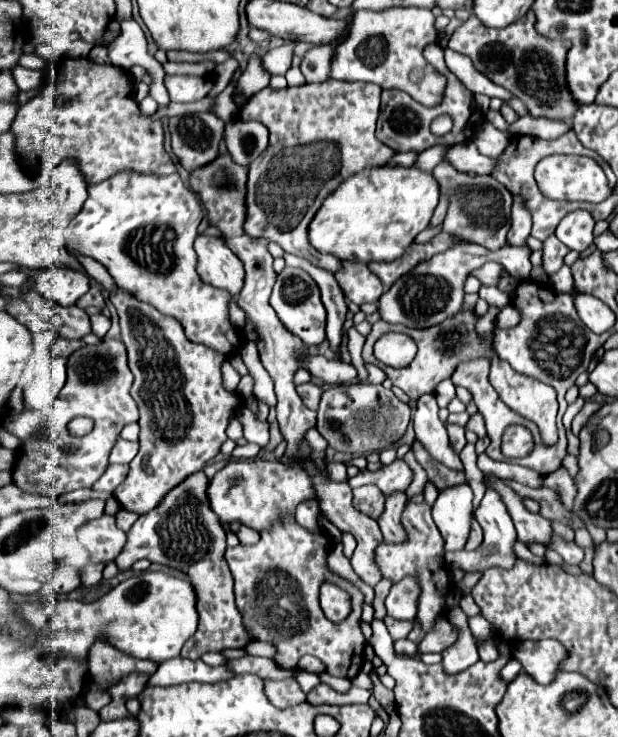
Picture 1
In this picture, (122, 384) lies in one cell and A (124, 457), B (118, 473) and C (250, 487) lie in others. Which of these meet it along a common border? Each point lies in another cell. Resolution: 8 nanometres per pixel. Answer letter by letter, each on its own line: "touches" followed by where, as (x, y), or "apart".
A: touches (111, 450)
B: touches (100, 475)
C: apart

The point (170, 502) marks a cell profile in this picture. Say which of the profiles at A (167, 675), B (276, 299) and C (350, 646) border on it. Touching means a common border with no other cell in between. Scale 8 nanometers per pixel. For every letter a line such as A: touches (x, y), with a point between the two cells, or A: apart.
A: touches (189, 658)
B: apart
C: touches (234, 595)

